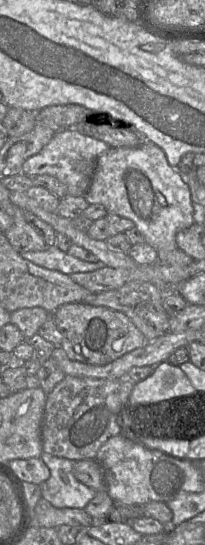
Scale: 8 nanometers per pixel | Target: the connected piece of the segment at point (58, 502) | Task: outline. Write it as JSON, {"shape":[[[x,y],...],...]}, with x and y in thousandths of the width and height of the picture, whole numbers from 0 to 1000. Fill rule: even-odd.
{"shape":[[[220,829],[195,840],[244,864],[239,879],[195,890],[205,914],[263,930],[410,934],[473,906],[361,875],[351,859],[366,846]]]}

